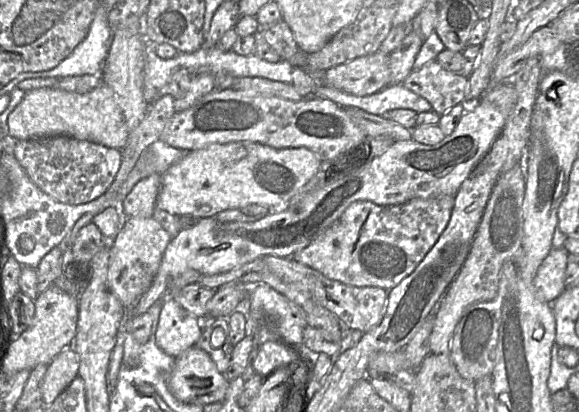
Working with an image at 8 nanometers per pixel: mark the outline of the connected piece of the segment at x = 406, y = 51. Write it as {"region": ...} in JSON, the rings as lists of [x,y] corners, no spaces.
{"region":[[[411,28],[398,47],[389,54],[390,85],[402,84],[412,72],[423,42]]]}

